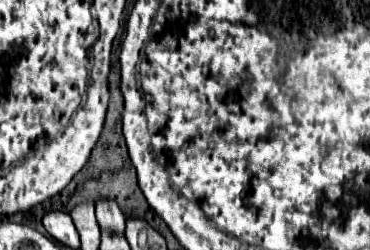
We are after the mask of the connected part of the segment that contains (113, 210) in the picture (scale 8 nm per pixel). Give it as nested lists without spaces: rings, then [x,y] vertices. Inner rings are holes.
[[[100,197],[96,201],[96,219],[102,229],[112,229],[112,231],[120,231],[120,233],[124,231],[126,217],[114,199]]]

